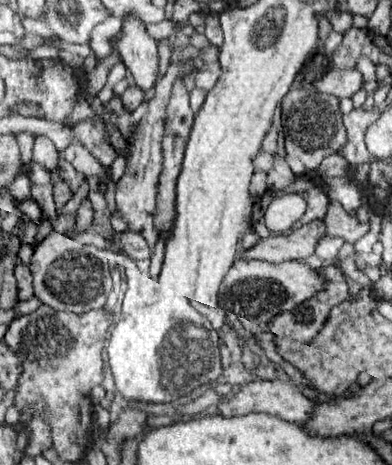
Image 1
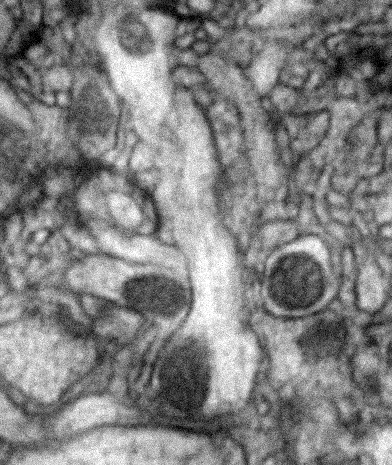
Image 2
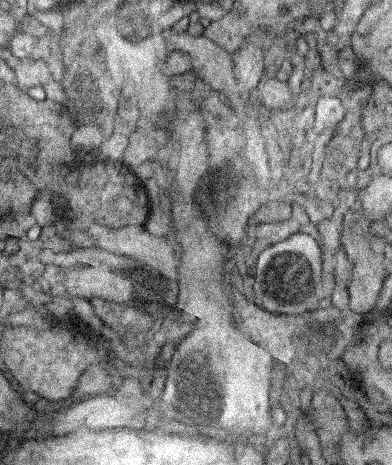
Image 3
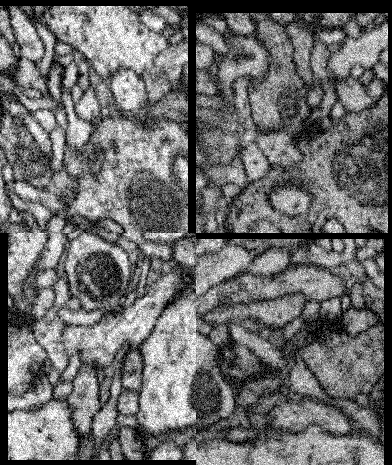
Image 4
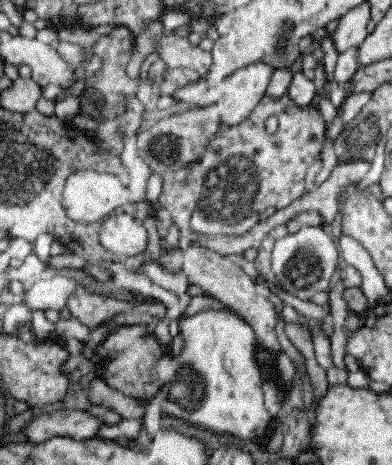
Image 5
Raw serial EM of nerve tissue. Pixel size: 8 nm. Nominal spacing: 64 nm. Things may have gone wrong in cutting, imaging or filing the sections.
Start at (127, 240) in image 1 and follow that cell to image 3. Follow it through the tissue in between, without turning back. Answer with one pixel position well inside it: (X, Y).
(270, 233)

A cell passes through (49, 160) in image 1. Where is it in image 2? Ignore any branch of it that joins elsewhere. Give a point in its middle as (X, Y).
(365, 135)

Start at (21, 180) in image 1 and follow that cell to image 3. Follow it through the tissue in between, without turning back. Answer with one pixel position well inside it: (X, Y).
(358, 179)

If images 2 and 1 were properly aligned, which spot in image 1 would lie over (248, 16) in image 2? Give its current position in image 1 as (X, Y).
(161, 12)

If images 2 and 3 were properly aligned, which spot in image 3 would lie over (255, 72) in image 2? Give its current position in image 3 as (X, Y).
(242, 59)

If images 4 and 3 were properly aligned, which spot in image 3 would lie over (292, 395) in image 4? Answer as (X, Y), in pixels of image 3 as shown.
(103, 395)

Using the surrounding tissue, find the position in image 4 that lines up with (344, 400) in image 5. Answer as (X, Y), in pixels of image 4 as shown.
(56, 406)

